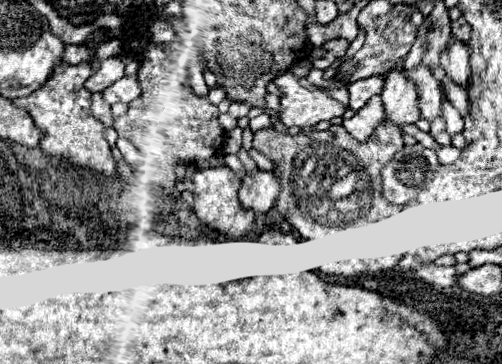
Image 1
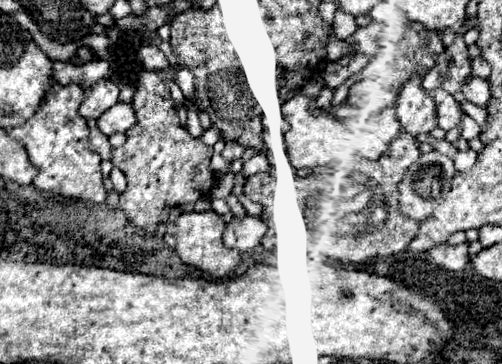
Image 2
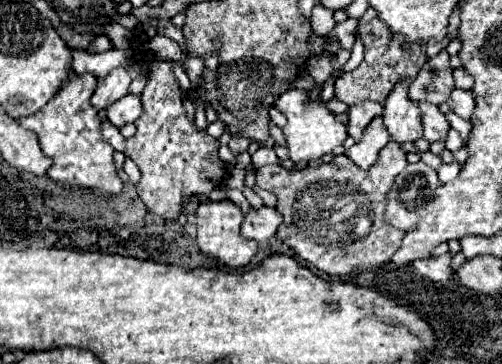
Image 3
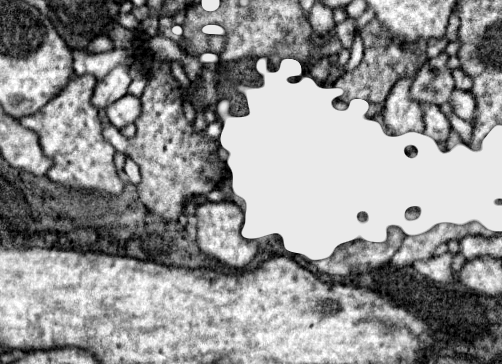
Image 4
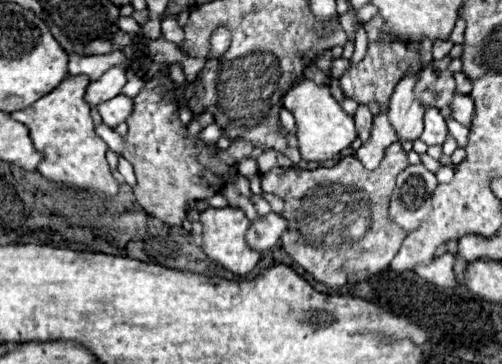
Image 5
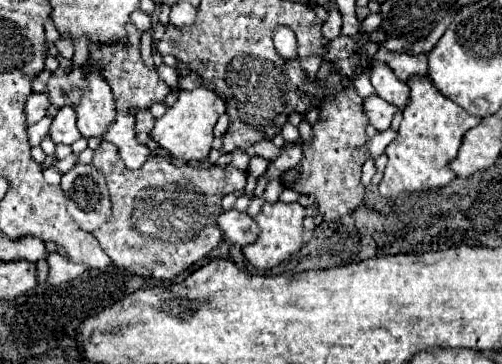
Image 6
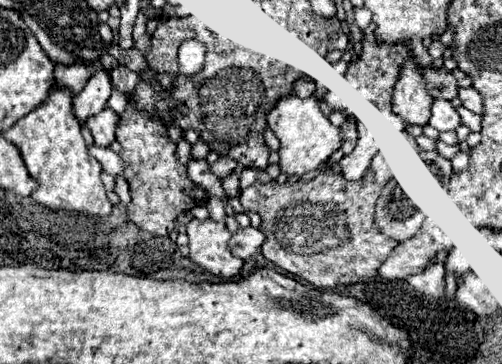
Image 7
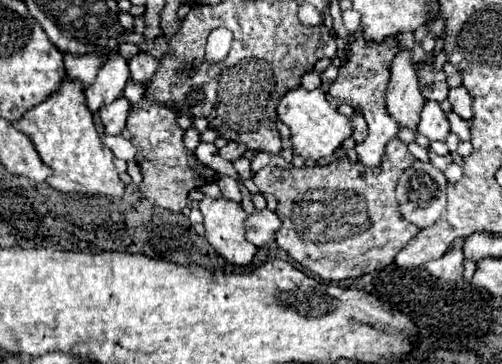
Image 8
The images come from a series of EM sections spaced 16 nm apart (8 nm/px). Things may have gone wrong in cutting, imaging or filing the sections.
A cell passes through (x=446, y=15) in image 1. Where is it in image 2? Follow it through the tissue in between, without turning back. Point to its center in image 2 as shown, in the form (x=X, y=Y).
(x=452, y=68)

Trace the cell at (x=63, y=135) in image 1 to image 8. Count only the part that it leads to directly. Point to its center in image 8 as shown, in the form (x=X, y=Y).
(x=63, y=133)

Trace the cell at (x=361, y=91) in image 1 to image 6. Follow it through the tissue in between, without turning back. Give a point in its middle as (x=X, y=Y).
(x=144, y=122)

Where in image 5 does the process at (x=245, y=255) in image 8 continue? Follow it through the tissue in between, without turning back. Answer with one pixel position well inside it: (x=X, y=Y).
(x=225, y=241)

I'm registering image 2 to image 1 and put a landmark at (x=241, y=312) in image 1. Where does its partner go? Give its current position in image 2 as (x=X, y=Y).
(x=225, y=314)

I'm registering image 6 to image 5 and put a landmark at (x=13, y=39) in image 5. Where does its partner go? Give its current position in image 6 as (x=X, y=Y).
(x=483, y=36)

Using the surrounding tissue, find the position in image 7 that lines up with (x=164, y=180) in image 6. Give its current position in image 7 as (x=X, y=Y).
(x=316, y=196)

